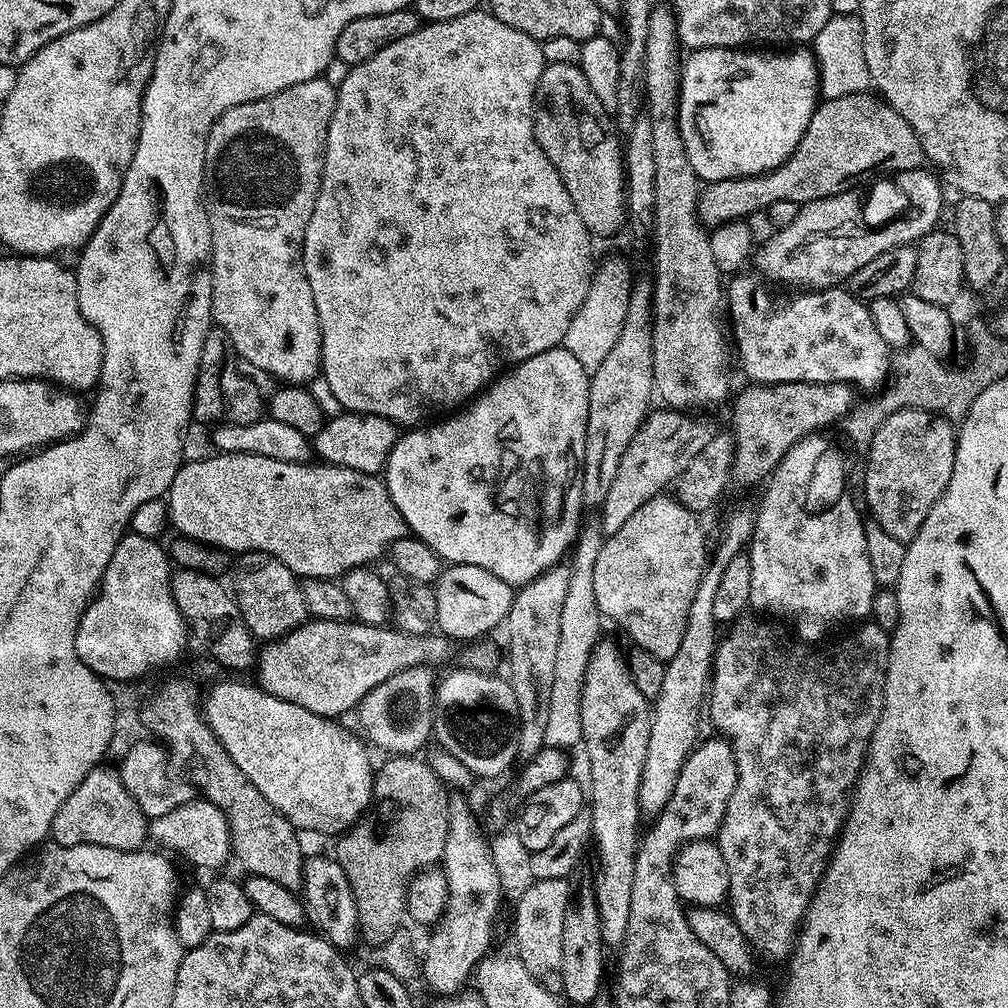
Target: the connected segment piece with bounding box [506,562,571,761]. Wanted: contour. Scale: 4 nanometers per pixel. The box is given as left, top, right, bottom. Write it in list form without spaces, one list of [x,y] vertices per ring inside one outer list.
[[[564,562],[549,568],[513,595],[508,611],[508,660],[512,663],[510,683],[514,690],[514,702],[518,702],[518,756],[521,761],[534,758],[534,754],[545,747],[548,695],[558,656],[558,634],[562,634],[563,603],[566,602],[566,592],[570,590],[570,572],[571,567]]]

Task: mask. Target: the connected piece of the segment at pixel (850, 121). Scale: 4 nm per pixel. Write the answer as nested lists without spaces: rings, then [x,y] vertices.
[[[871,91],[846,94],[842,98],[824,100],[816,105],[816,112],[810,118],[810,126],[806,126],[806,134],[802,142],[790,154],[782,166],[778,166],[772,172],[765,172],[763,176],[743,176],[733,180],[717,180],[709,183],[708,188],[699,193],[696,202],[696,214],[700,217],[701,224],[709,229],[716,228],[719,224],[725,224],[731,220],[747,218],[755,212],[768,209],[772,202],[794,202],[799,206],[806,205],[812,200],[821,200],[827,196],[836,196],[855,176],[864,176],[875,168],[885,168],[885,173],[908,172],[912,174],[925,163],[924,149],[920,146],[920,139],[916,137],[916,131],[885,102],[879,95]]]

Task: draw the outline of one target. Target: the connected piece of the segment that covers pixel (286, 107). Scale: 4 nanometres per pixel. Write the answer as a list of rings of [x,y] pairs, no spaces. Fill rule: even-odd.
[[[323,78],[310,82],[298,82],[298,86],[290,86],[273,96],[267,96],[254,102],[246,102],[226,110],[214,122],[204,144],[204,190],[202,203],[210,222],[210,238],[212,254],[210,271],[212,274],[212,318],[215,327],[224,331],[227,343],[244,359],[245,365],[253,364],[258,370],[270,374],[273,381],[284,386],[304,386],[318,376],[320,372],[320,327],[314,310],[314,298],[310,294],[308,279],[304,276],[302,263],[302,245],[306,234],[306,222],[310,222],[310,214],[314,214],[314,202],[320,189],[320,175],[324,165],[324,143],[330,126],[330,118],[336,105],[336,88],[330,86]]]

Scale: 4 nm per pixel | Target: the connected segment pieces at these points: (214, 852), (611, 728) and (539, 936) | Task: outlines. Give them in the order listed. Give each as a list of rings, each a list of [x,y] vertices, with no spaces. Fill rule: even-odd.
[[[193,798],[182,806],[174,806],[161,816],[151,817],[150,836],[161,844],[161,849],[169,848],[180,856],[185,856],[196,868],[220,868],[232,856],[232,835],[228,829],[228,819],[210,801]]]
[[[598,642],[592,647],[592,653],[588,659],[588,665],[584,670],[584,686],[580,689],[580,713],[582,714],[582,749],[588,755],[588,776],[592,779],[592,792],[590,788],[590,819],[592,821],[592,837],[594,846],[596,842],[596,876],[594,875],[594,887],[596,889],[596,905],[598,906],[598,914],[600,915],[600,930],[605,945],[615,946],[623,945],[624,935],[626,934],[626,926],[630,922],[630,890],[634,882],[634,870],[636,869],[635,856],[638,851],[638,832],[636,834],[636,822],[638,816],[641,817],[642,811],[638,805],[639,784],[642,778],[644,759],[647,756],[647,740],[650,736],[652,714],[650,711],[650,702],[642,694],[642,690],[638,690],[638,686],[634,686],[634,678],[632,677],[632,669],[626,656],[620,653],[620,648],[616,644],[604,644]]]
[[[567,879],[532,880],[529,888],[516,904],[516,948],[515,955],[526,966],[528,973],[547,992],[561,991],[560,971],[562,970],[562,922],[566,922],[570,903],[570,884]]]

